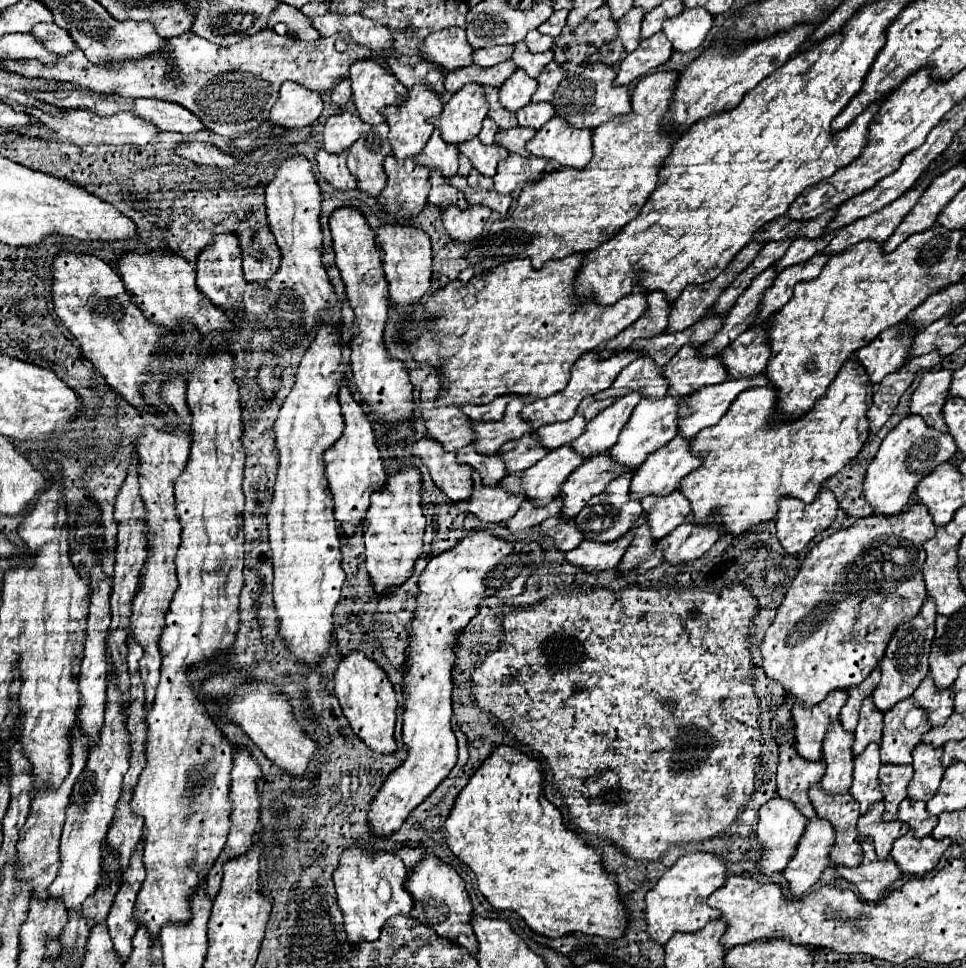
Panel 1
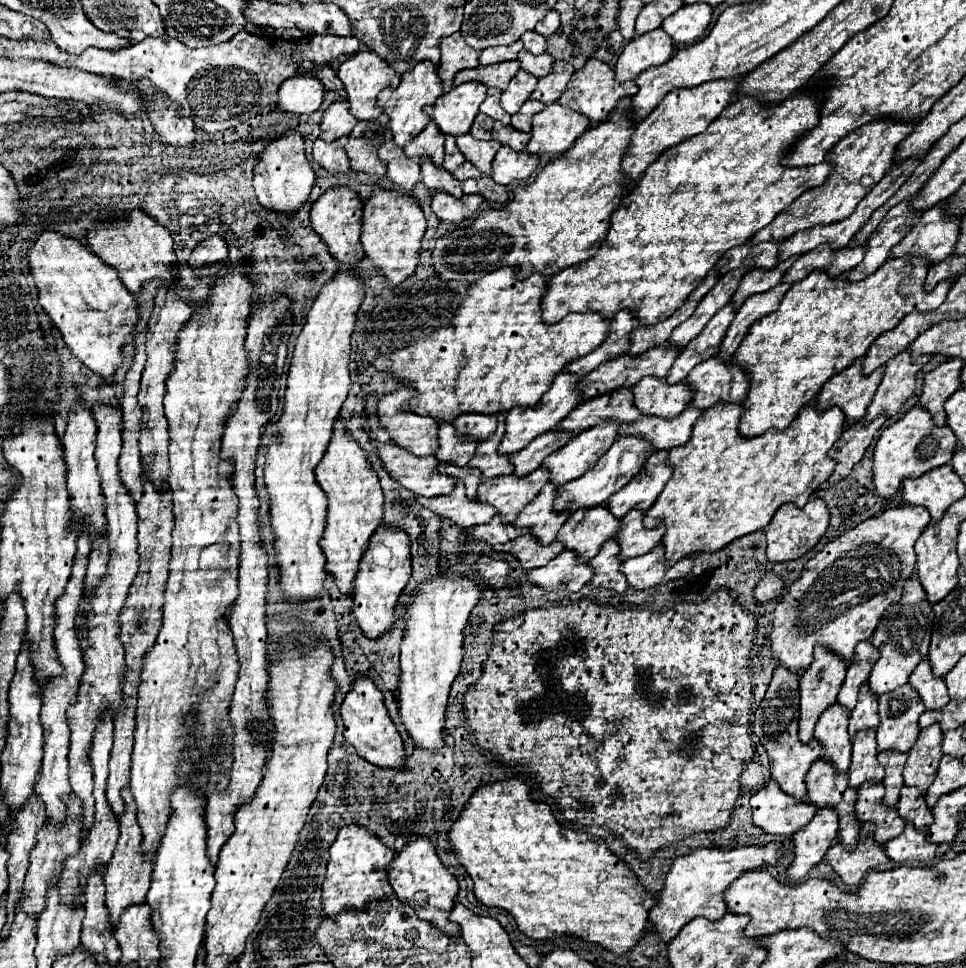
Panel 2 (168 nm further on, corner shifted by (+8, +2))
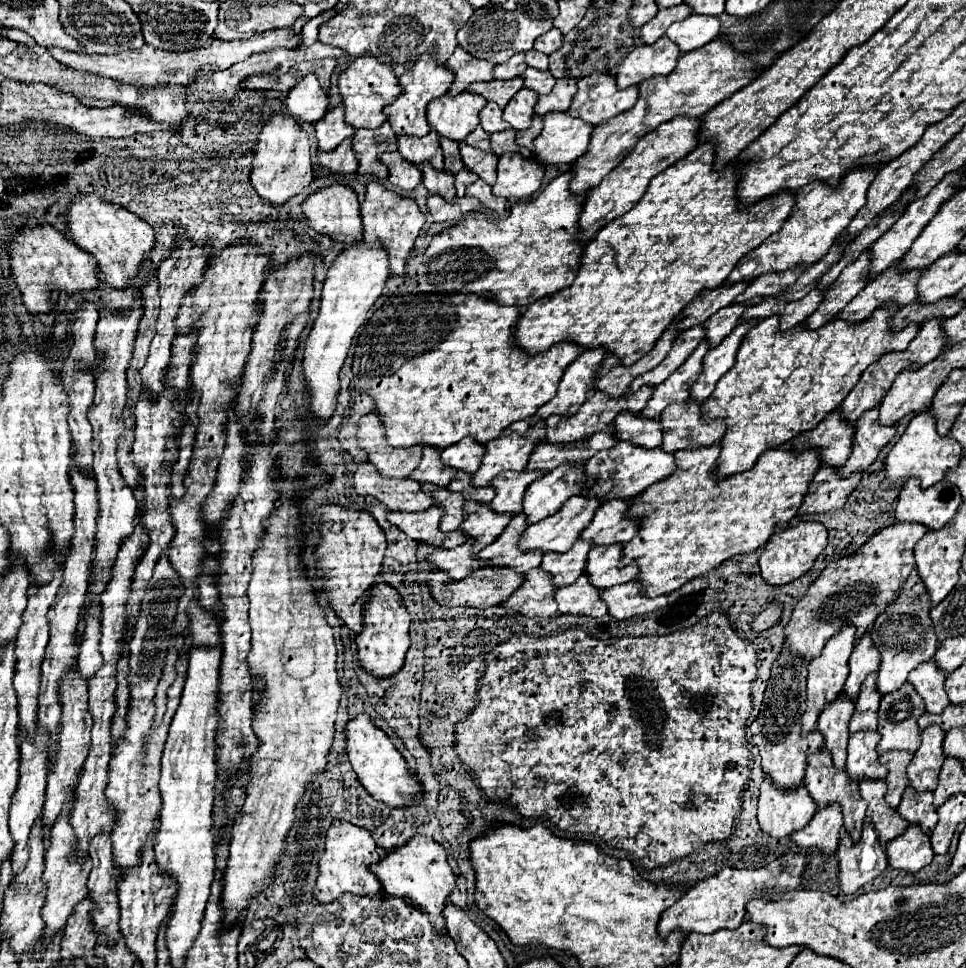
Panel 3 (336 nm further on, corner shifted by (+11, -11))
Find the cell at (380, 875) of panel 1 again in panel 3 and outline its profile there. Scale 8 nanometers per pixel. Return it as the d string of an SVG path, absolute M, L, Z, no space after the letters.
M334 820L334 824L330 824L328 828L324 852L318 860L318 880L312 890L314 898L322 904L328 904L330 900L336 900L338 896L342 896L344 892L376 894L380 890L380 882L370 872L370 864L378 860L380 860L380 852L368 830L354 826L350 822Z

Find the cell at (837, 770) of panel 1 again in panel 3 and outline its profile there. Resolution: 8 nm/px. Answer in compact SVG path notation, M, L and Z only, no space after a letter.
M840 694L834 702L826 704L818 718L818 730L824 736L824 748L830 750L836 768L846 764L846 744L848 744L848 722L854 714L854 702Z

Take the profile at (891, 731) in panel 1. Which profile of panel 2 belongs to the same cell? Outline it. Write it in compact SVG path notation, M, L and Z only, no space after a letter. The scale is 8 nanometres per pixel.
M909 685L891 691L889 695L881 695L879 697L881 723L877 727L877 749L907 753L919 735L917 719L923 711L925 707L919 695Z

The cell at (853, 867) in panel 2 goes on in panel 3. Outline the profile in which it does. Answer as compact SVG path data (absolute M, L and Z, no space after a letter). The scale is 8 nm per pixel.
M870 822L864 824L860 842L854 842L850 834L844 834L840 838L836 856L840 860L840 888L846 894L854 894L858 888L872 882L888 866L888 858Z

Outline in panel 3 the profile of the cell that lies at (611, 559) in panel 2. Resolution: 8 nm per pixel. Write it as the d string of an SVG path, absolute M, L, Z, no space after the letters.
M580 576L574 584L556 590L554 598L558 604L558 612L554 614L554 618L562 614L584 614L590 618L604 616L606 604L602 604L598 596L598 588L590 588L590 584L586 584L586 576Z

